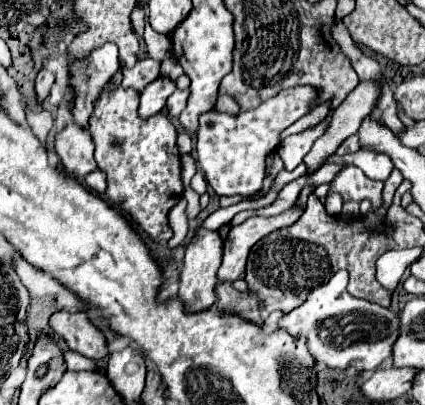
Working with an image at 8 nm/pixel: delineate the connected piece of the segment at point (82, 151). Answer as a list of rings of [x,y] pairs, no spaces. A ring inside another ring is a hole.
[[[69,122],[63,128],[63,132],[57,136],[55,152],[61,158],[65,172],[75,176],[77,180],[83,180],[87,174],[91,174],[97,168],[93,160],[91,136],[75,122]]]

